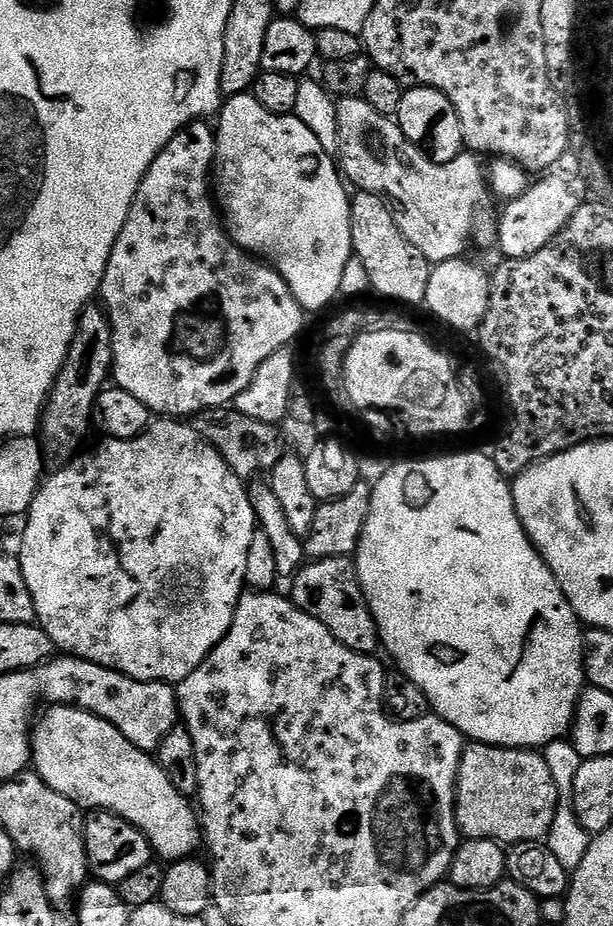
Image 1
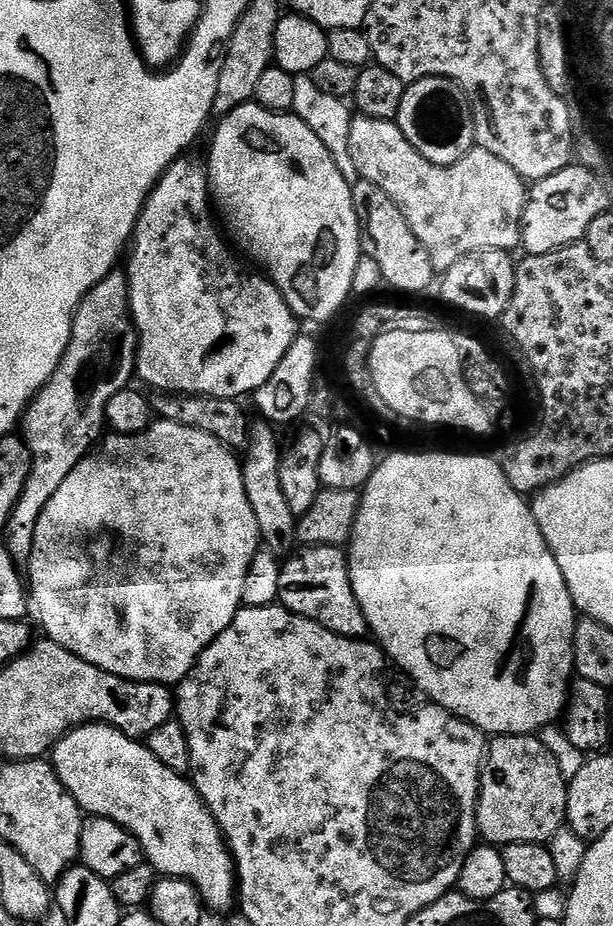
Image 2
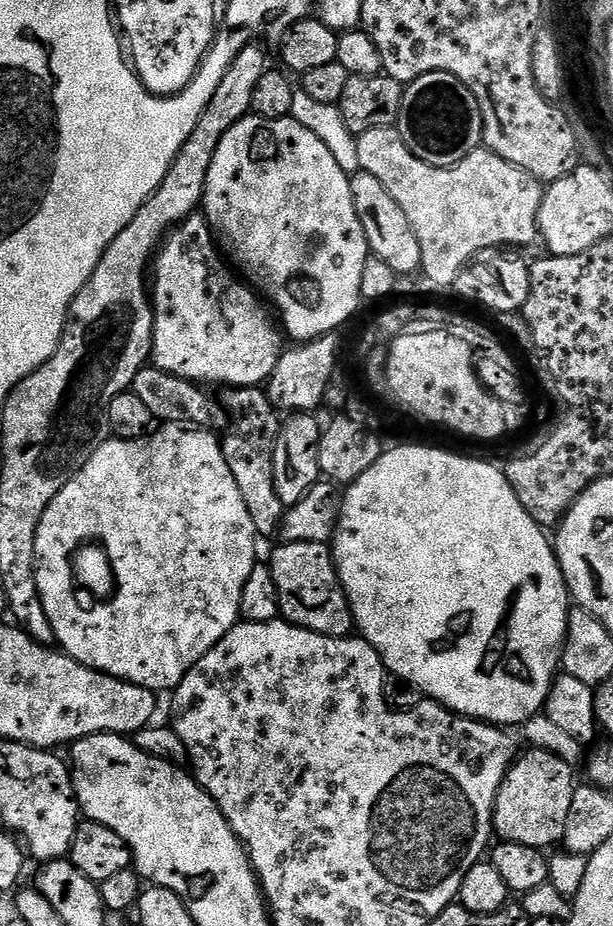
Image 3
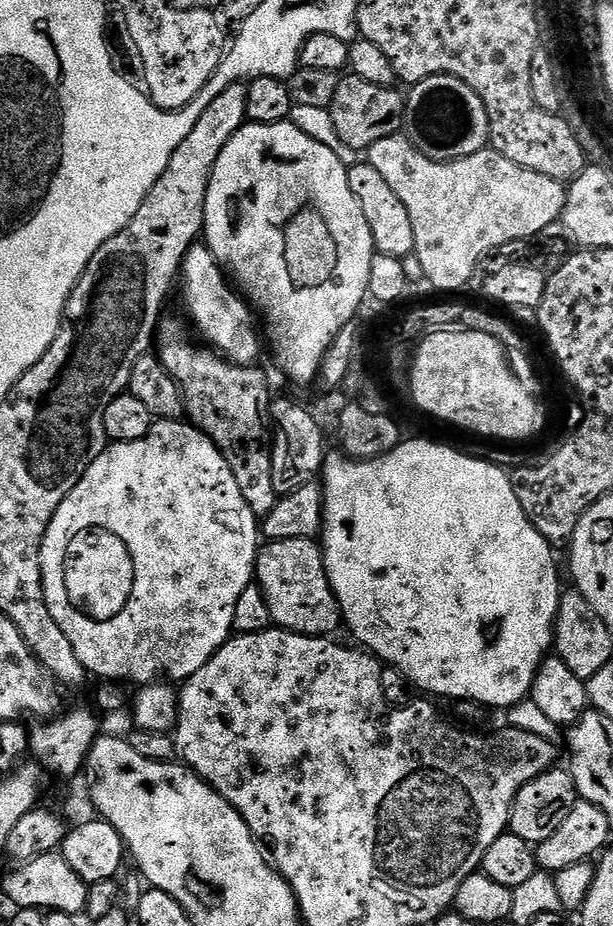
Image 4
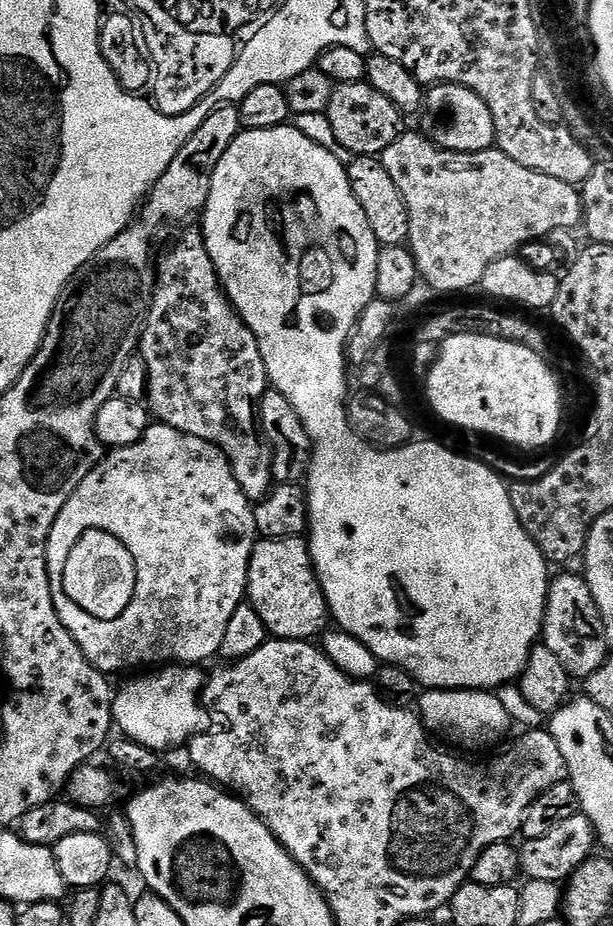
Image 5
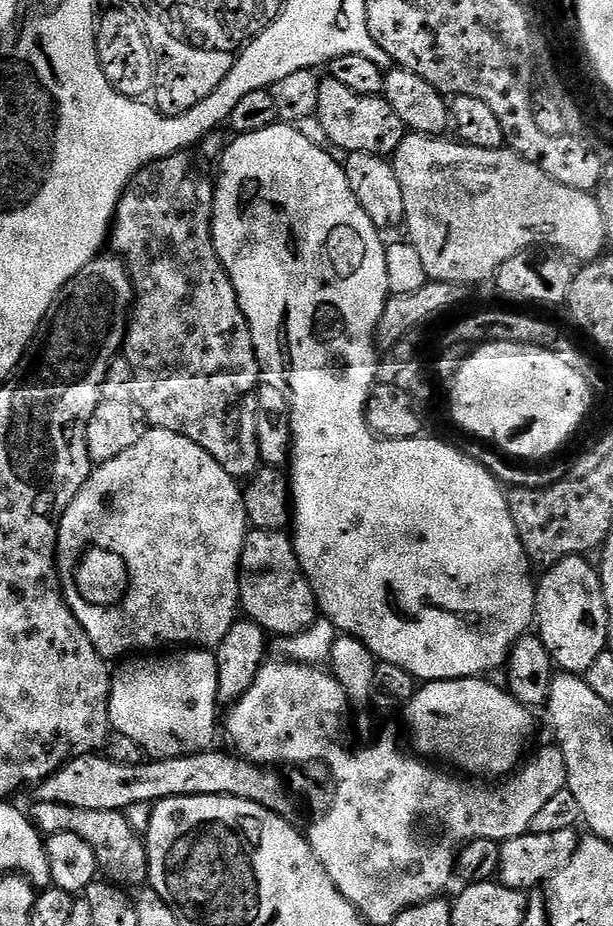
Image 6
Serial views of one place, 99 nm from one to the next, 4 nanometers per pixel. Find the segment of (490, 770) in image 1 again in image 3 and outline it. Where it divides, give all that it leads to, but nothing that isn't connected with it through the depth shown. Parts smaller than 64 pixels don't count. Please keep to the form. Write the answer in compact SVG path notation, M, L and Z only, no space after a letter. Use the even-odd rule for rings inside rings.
M532 748L526 752L525 756L524 753L517 755L504 776L494 806L492 826L501 841L548 850L551 844L559 845L563 841L566 818L570 818L570 806L578 787L577 769L545 749Z

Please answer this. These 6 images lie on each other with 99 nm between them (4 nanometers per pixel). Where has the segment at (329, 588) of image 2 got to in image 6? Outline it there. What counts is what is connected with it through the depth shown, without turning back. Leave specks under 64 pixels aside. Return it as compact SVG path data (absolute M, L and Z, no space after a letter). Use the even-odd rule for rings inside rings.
M249 531L240 555L240 608L247 619L262 626L265 633L276 638L293 636L316 623L318 619L316 595L298 562L296 546L291 535L284 532Z

